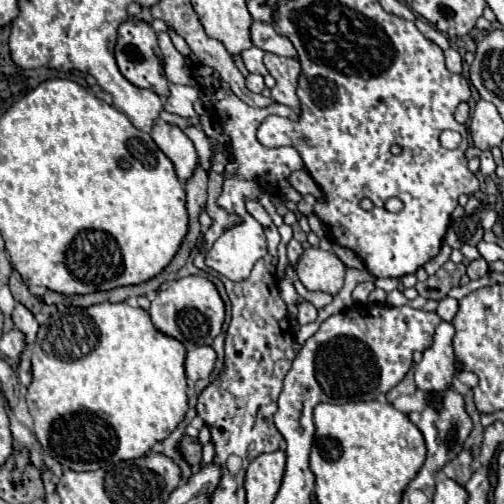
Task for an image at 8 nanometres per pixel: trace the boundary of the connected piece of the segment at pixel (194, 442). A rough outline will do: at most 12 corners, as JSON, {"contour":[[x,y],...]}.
{"contour":[[185,436],[181,452],[197,468],[201,464],[199,438]]}

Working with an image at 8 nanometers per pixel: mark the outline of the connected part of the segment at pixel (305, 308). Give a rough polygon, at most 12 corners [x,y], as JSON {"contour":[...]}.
{"contour":[[299,302],[299,324],[317,320],[317,308],[311,302]]}

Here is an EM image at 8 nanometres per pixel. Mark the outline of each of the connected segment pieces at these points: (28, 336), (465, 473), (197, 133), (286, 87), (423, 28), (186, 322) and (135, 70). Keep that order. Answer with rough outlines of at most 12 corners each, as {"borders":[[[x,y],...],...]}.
{"borders":[[[15,302],[13,322],[25,334],[27,346],[39,328],[23,304]],[[459,452],[443,466],[447,478],[465,484],[473,474],[473,452]],[[193,126],[183,132],[193,140],[200,165],[208,173],[211,150],[206,135]],[[265,54],[265,66],[277,86],[271,98],[299,112],[295,94],[301,64]],[[417,17],[418,30],[443,51],[450,43],[432,24]],[[203,276],[157,292],[149,314],[185,348],[221,334],[225,302]],[[141,18],[119,26],[115,60],[133,86],[167,98],[157,34]]]}

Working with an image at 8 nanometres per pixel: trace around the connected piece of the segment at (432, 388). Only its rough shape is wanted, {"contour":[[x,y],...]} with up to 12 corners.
{"contour":[[451,322],[435,330],[433,346],[415,364],[425,396],[445,392],[455,372]]}

